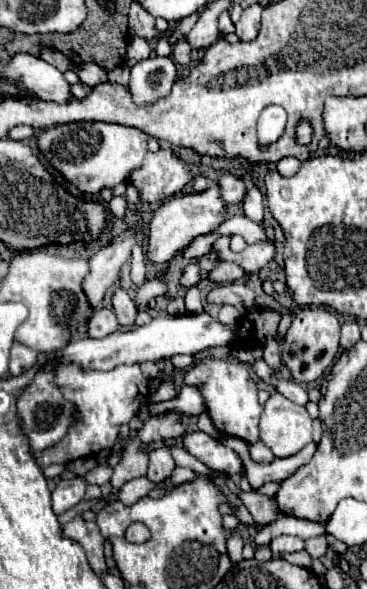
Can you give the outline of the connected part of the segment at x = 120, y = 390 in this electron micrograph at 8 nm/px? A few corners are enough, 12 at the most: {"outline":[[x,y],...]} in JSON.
{"outline":[[61,363],[77,423],[35,453],[41,469],[111,449],[149,393],[137,363]]}

